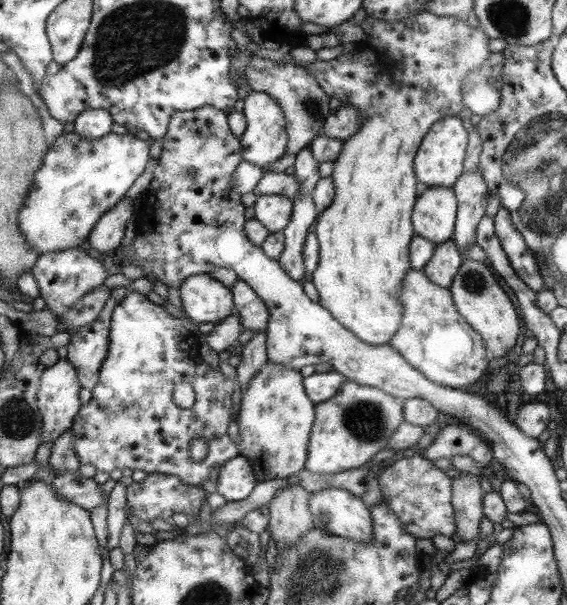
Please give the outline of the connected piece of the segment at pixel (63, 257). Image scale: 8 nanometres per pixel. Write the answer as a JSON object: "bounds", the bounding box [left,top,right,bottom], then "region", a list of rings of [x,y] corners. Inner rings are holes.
{"bounds":[30,247,110,322],"region":[[[83,247],[42,254],[40,258],[37,258],[37,264],[33,266],[30,273],[40,288],[39,298],[44,298],[46,309],[56,313],[59,322],[62,321],[62,317],[66,315],[70,307],[74,306],[84,295],[101,286],[110,276],[102,263],[97,258],[88,255]]]}

